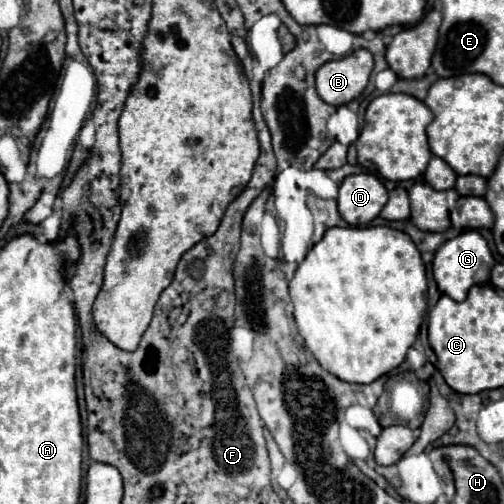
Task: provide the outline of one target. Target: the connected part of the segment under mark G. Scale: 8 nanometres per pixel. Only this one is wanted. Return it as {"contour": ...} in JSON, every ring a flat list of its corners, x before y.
{"contour":[[467,230,463,234,459,234,453,240,447,240,437,252,435,252,435,260,433,260,433,278,439,286,441,294,447,294,449,298,453,298,455,302,463,302,469,288,475,284,485,284,489,280,489,272,493,268,495,260,491,256,491,250,485,242,485,238,475,232,475,230]]}

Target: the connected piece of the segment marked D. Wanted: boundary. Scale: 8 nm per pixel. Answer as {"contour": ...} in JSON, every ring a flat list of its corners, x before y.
{"contour":[[353,174,339,186,339,212,351,226,365,226,379,216,387,202,387,190,373,174]]}

